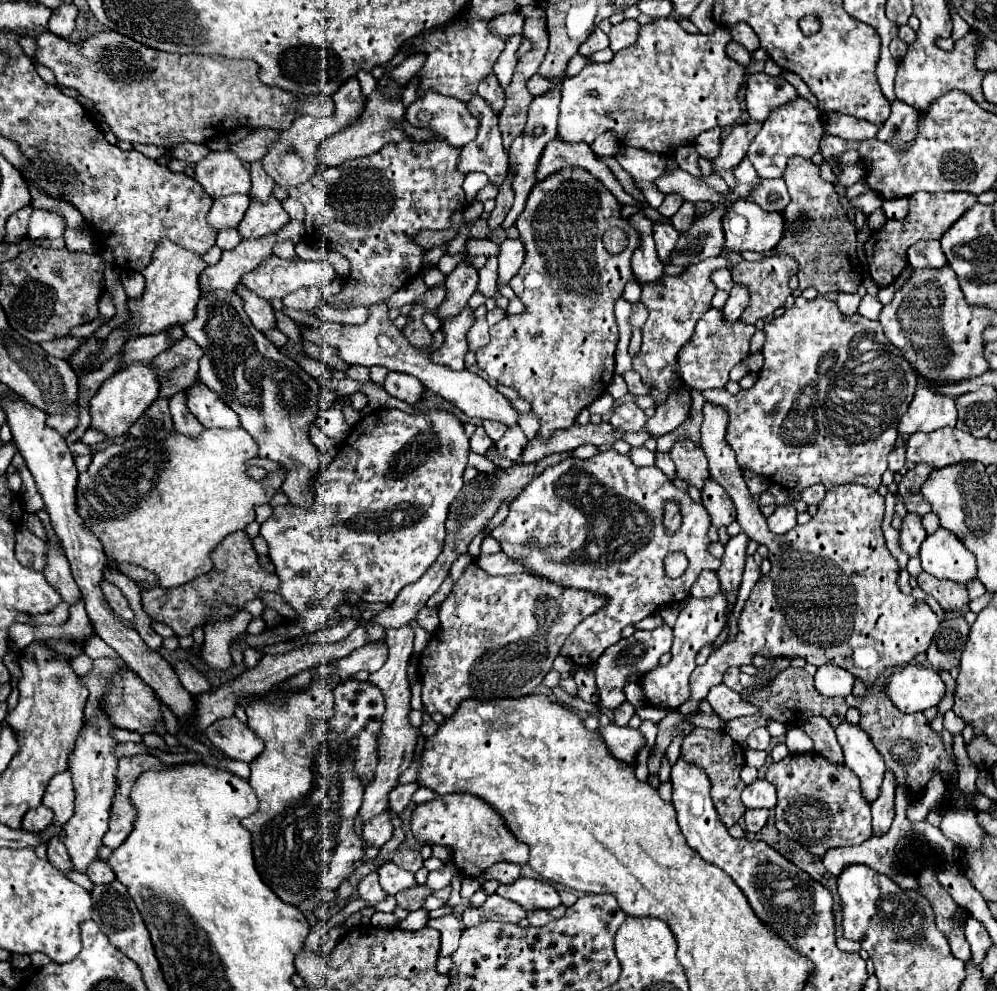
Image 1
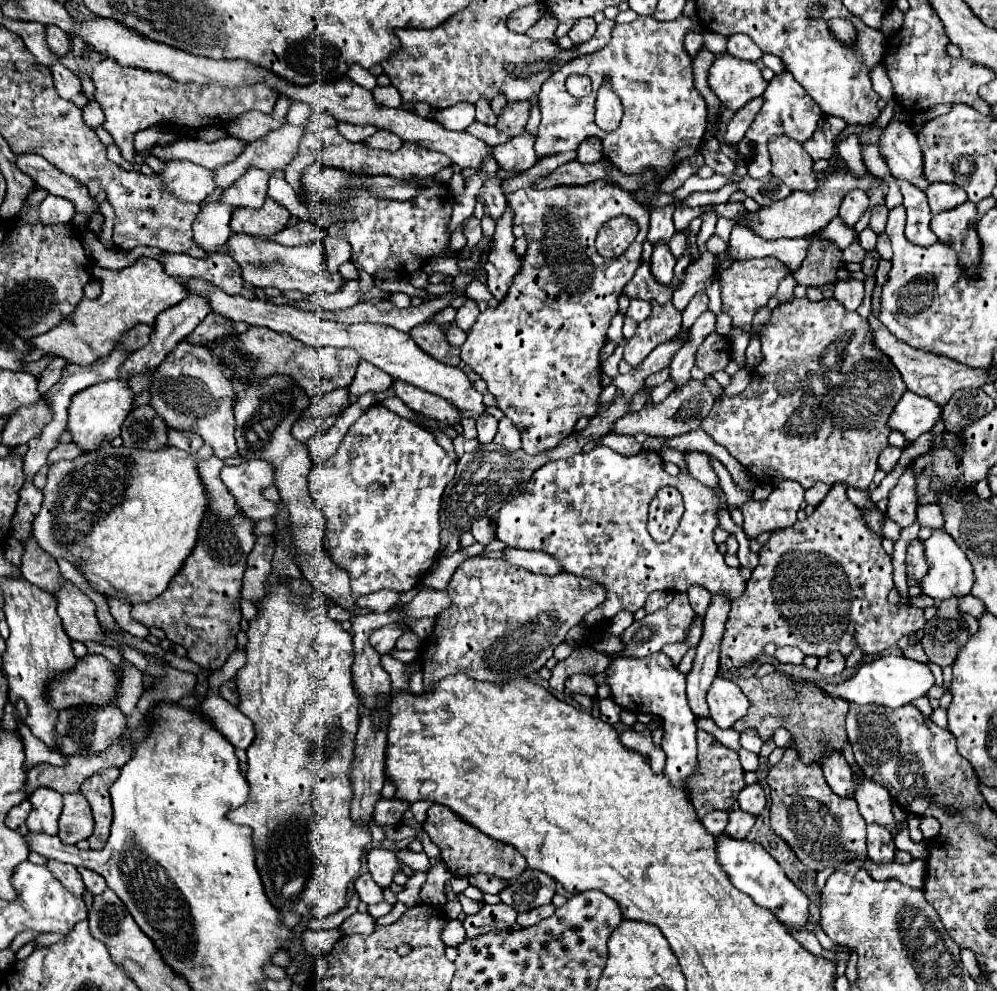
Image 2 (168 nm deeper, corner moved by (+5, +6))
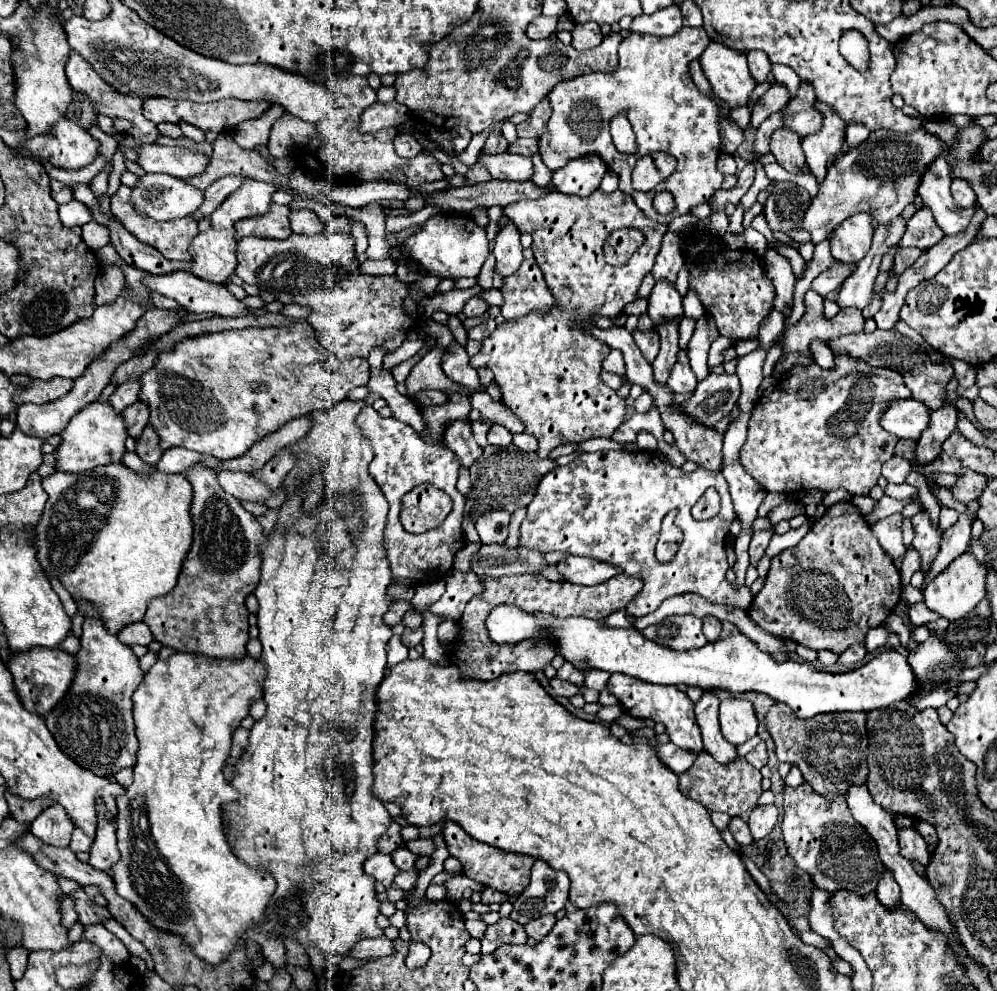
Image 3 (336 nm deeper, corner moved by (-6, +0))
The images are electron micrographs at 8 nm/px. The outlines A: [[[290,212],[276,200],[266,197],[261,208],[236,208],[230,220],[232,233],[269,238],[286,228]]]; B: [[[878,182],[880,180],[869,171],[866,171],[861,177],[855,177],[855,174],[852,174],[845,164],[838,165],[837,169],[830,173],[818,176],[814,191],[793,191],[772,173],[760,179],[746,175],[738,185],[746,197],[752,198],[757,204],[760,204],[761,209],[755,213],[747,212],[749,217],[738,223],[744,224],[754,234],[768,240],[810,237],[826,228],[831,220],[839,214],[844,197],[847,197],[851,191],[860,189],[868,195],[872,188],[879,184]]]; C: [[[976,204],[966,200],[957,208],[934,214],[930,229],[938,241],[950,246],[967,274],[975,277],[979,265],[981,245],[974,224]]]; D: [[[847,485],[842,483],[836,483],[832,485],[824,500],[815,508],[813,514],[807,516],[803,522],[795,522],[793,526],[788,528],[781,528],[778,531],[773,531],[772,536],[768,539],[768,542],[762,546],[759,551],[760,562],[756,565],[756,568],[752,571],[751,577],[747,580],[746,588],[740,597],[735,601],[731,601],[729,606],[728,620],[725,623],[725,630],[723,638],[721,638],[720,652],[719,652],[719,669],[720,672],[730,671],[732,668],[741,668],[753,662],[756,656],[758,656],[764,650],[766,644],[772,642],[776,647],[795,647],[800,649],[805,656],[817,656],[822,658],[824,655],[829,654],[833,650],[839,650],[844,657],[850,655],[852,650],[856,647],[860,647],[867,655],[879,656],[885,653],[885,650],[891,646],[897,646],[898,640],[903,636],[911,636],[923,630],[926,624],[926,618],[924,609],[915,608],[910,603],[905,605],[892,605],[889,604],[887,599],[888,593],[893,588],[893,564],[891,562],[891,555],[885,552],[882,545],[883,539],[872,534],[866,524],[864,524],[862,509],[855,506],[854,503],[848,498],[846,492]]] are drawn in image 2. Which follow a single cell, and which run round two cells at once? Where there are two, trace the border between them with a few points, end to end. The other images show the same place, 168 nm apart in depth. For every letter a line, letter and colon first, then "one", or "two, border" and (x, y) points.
A: one
B: two, border (792, 190), (782, 199), (761, 207)
C: one
D: one

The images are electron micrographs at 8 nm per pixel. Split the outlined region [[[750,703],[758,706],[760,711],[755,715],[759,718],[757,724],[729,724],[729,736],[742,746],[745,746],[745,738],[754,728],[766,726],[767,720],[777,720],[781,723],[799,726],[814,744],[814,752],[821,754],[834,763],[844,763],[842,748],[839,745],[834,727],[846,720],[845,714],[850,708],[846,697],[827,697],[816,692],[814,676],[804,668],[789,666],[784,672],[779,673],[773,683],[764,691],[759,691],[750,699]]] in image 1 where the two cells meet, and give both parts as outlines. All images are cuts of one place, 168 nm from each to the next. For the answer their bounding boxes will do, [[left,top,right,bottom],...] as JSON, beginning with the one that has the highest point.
[[729,666,850,746],[798,715,844,763]]

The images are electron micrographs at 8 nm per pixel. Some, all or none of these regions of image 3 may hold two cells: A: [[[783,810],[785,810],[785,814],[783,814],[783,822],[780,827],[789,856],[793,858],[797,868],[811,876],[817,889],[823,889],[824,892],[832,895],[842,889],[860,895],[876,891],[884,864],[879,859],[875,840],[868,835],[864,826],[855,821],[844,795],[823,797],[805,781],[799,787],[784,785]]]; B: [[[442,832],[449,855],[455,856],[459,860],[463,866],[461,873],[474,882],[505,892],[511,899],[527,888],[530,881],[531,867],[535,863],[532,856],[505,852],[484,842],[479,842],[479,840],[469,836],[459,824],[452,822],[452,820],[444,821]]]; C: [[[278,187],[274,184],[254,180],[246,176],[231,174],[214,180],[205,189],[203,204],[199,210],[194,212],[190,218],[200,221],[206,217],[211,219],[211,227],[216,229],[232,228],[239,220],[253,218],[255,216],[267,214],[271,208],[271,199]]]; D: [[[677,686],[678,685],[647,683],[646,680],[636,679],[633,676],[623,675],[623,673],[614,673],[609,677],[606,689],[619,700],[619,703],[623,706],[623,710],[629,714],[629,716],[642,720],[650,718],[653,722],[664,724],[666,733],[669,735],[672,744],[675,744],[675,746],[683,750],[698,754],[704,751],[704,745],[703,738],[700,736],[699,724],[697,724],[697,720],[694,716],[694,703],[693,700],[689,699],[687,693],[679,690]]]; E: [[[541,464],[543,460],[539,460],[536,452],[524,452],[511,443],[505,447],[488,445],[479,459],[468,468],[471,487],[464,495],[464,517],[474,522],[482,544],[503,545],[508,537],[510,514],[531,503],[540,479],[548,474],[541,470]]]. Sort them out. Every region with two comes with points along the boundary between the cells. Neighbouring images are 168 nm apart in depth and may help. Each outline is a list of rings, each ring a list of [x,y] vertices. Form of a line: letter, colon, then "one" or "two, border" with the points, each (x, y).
A: one
B: one
C: two, border (246, 177), (228, 196), (210, 216)
D: one
E: two, border (509, 514), (503, 508), (495, 508), (486, 511), (474, 523)

